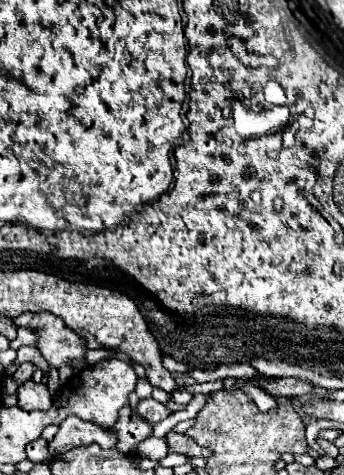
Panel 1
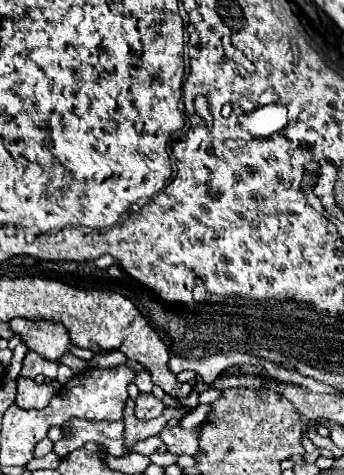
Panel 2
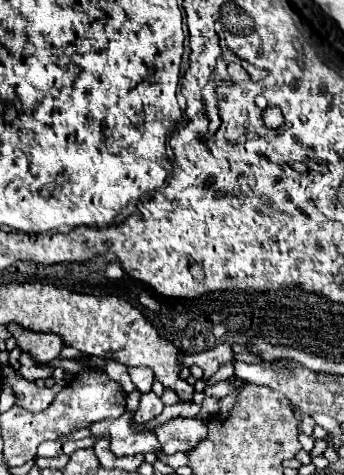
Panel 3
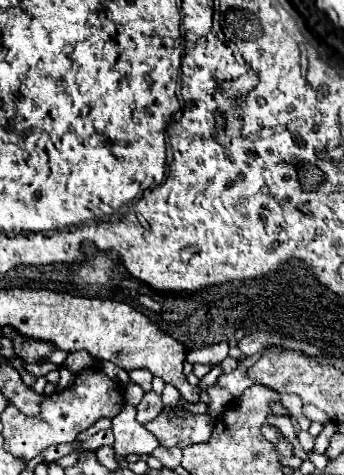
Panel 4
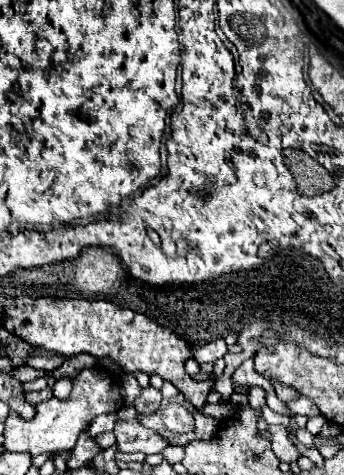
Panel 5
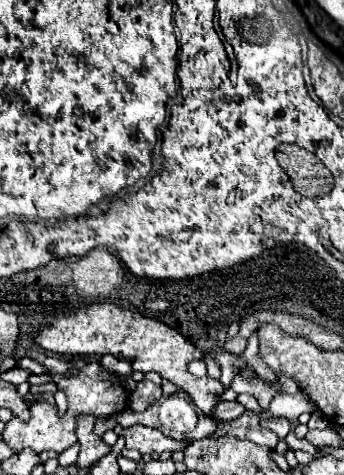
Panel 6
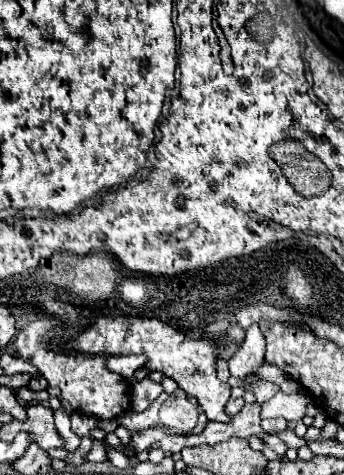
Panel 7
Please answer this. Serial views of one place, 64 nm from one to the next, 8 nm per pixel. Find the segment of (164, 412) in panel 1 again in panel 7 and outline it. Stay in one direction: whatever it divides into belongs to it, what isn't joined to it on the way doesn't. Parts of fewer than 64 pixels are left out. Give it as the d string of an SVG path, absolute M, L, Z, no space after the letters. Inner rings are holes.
M144 378L132 386L132 410L142 412L146 410L158 396L162 394L162 384Z

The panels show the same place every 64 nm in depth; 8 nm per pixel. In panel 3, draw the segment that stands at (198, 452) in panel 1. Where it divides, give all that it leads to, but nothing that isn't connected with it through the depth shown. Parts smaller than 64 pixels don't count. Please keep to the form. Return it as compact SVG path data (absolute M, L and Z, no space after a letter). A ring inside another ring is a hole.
M170 418L162 426L156 426L152 432L162 444L162 452L190 452L198 442L208 436L208 422L200 418Z

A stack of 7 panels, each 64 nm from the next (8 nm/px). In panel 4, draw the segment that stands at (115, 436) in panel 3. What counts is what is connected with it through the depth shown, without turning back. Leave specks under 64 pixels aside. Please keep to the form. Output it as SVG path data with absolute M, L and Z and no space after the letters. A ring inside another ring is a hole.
M126 404L120 410L120 414L112 420L112 430L116 436L114 450L118 456L128 456L128 454L150 456L154 448L160 446L158 438L136 420L136 408L130 404Z

